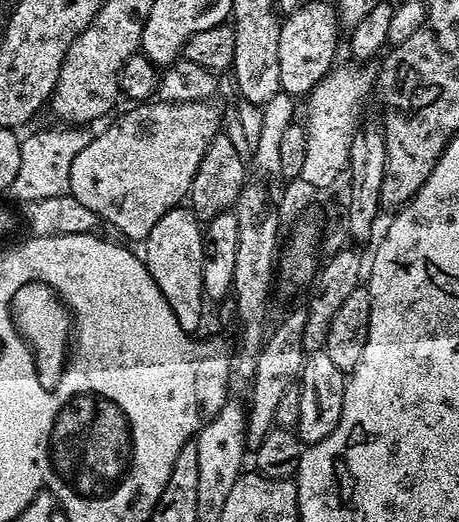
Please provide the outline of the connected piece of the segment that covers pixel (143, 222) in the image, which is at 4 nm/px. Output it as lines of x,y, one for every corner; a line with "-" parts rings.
209,99
180,101
178,103
142,102
131,108
134,109
131,112
124,113
107,132
100,133
91,144
84,145
82,149
79,147
73,153
69,195
74,196
84,206
94,211
105,223
107,220
112,227
119,228
128,239
142,242
145,241
146,236
152,230
152,226
156,226
156,222
160,222
160,218
164,218
164,214
168,214
172,209
179,207
187,199
190,187
192,186
192,178
196,178
196,170
200,166
200,158
204,158
204,150
208,150
212,138
219,135
220,126
218,128
218,108

